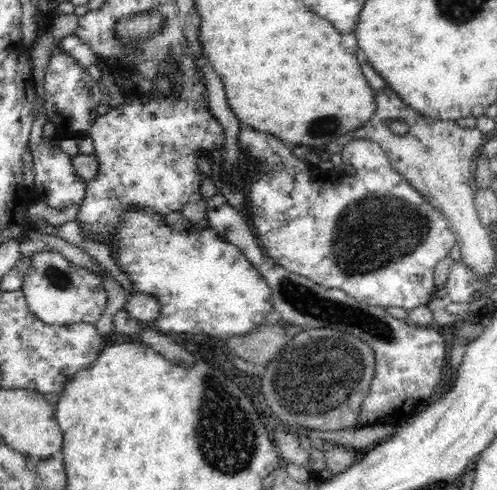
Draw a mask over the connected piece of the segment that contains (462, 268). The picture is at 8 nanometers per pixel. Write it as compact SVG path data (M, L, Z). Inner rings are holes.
M458 260L452 265L445 288L448 291L447 302L468 303L472 301L473 294L481 287L475 272L468 264Z

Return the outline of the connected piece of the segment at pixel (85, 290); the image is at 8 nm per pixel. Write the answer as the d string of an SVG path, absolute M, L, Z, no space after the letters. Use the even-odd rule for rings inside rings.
M58 251L34 252L28 257L28 274L24 277L22 293L29 311L46 324L96 324L108 302L102 280L91 270L71 264Z

